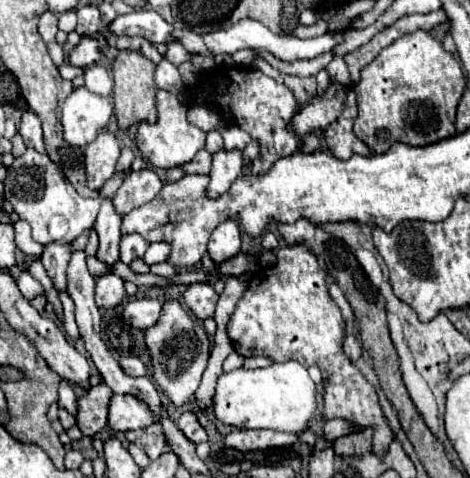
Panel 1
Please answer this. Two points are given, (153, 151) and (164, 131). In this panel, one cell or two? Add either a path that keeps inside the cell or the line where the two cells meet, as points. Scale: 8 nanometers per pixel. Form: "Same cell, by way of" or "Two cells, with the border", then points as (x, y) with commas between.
Same cell, by way of (171, 146)

